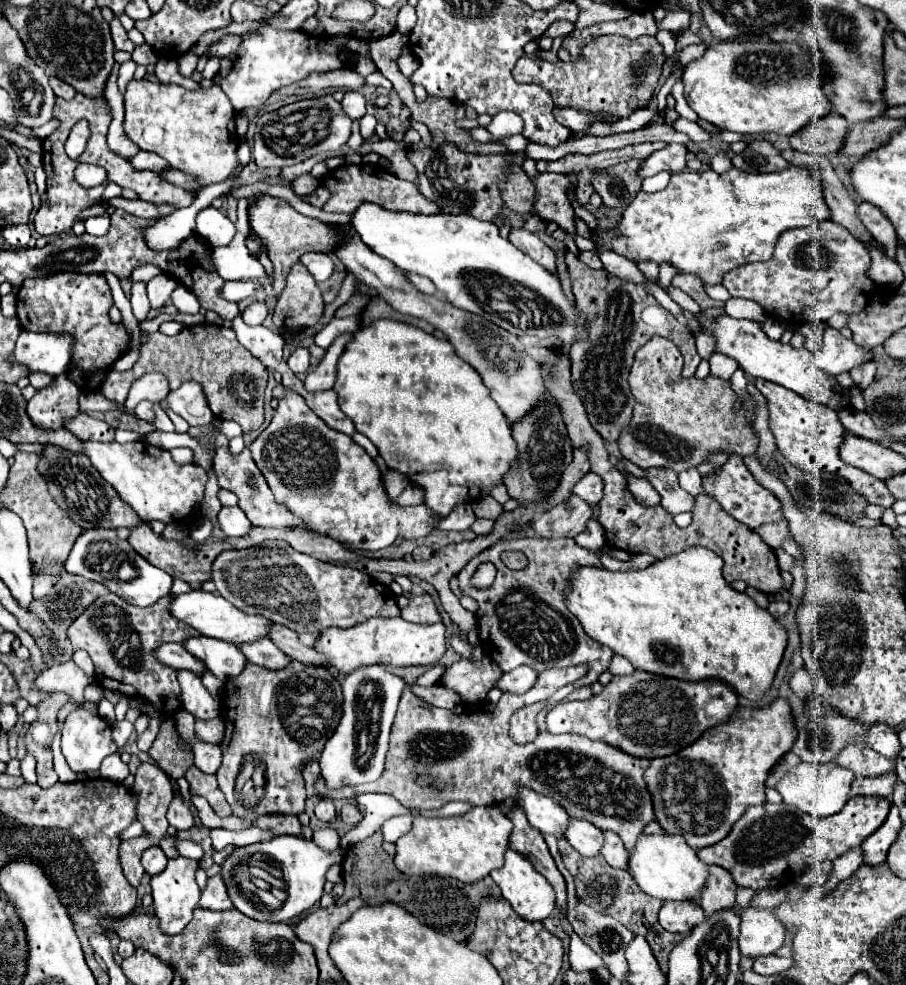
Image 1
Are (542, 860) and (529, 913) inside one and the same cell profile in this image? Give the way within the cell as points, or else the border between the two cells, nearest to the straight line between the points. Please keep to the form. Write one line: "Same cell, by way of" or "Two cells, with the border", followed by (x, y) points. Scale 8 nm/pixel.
Two cells, with the border (517, 851), (527, 855), (532, 865), (534, 865), (534, 869), (541, 873), (547, 879), (547, 882), (550, 882), (555, 891), (557, 908)

